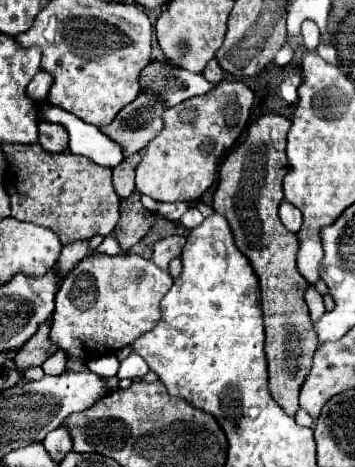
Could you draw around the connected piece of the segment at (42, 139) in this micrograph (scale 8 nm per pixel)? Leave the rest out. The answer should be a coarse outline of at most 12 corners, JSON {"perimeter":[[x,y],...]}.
{"perimeter":[[52,122],[38,124],[38,142],[48,152],[64,152],[68,134]]}

